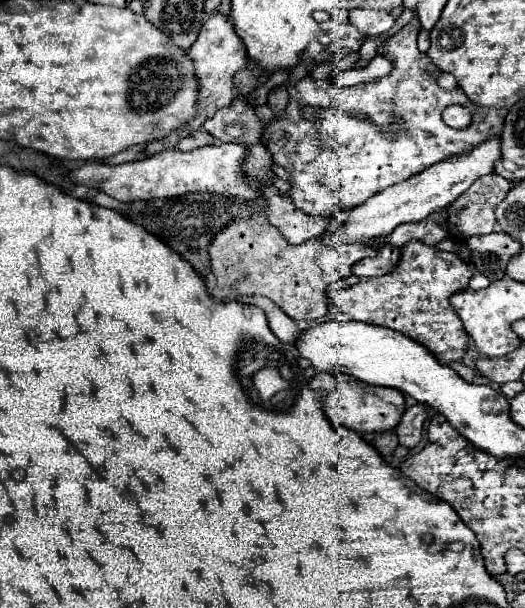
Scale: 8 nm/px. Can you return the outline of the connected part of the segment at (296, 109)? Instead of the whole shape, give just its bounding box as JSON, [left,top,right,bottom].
[261,19,507,217]

